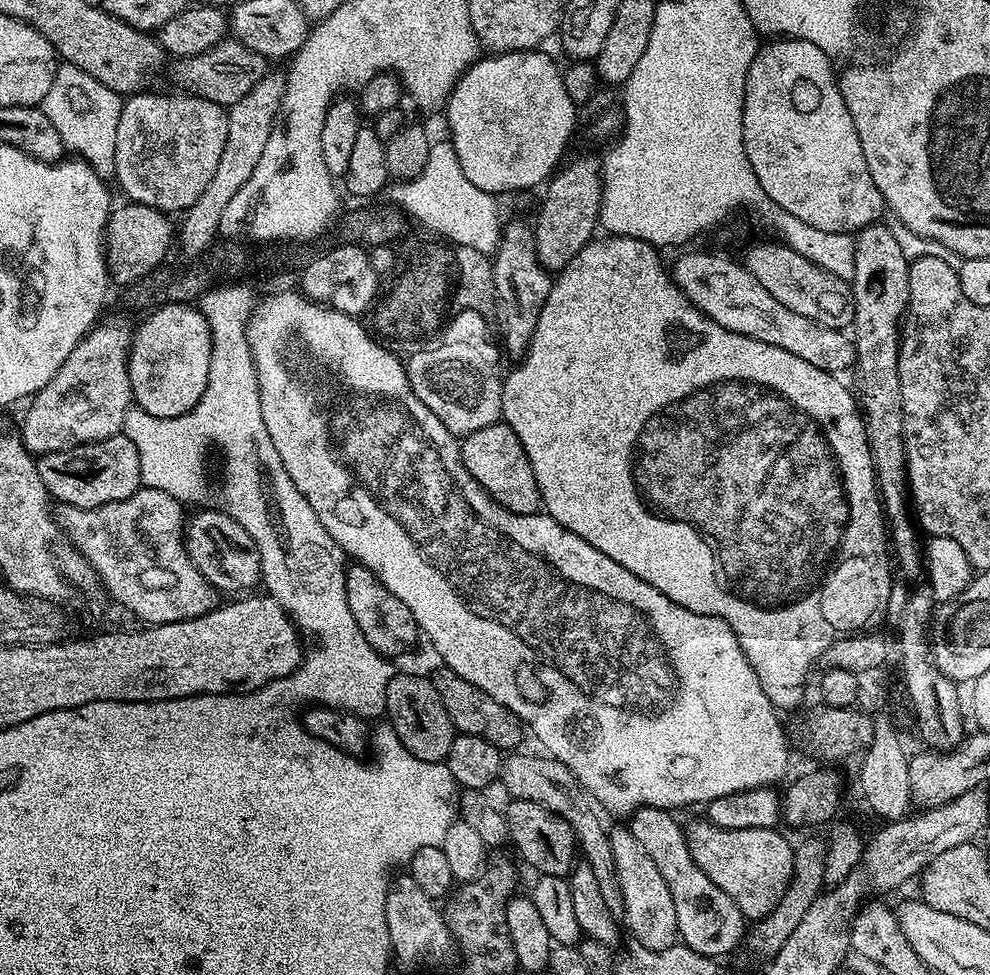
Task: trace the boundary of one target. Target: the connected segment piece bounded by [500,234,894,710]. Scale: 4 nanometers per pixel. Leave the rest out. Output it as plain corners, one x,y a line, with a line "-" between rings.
608,234
603,238
605,240
600,240
601,238
592,239
553,279
550,294
546,298
542,310
538,313
538,324
534,326
532,331
532,340
529,341
524,355
519,357
517,364
520,365
509,376
507,373
503,377
502,402
504,405
500,411
503,423
508,424
510,430
514,430
514,434
518,434
518,442
522,442
522,450
526,450
530,470
534,470
534,482
538,482
540,503
547,515
552,516
562,526
566,526
566,530
578,534
578,538
590,542
590,546
594,546
594,550
602,550
602,554
606,554
606,558
614,558
614,562
618,562
618,566
626,566
626,570
630,570
630,574
642,578
642,582
650,582
650,586
654,586
654,590
666,594
666,598
670,598
670,602
678,602
678,606
686,606
686,610
694,610
698,614
717,616
725,620
730,626
730,630
734,630
734,634
754,670
754,674
758,674
758,682
762,682
762,690
766,694
766,698
770,698
770,702
778,710
796,708
804,700
804,692
800,687
803,686
804,679
807,678
808,671
812,668
812,663
815,665
819,661
820,655
826,650
826,646
838,642
840,637
863,633
867,629
864,627
876,615
879,617
885,611
885,604
894,583
893,576
891,577
888,574
888,560
890,564
890,558
889,555
887,558
884,554
886,536
885,533
883,536
880,526
882,510
878,505
876,473
872,471
872,455
868,449
868,434
864,430
864,419
858,407
857,399
853,396
850,388
850,393
848,393
847,386
833,373
818,370
818,366
810,366
810,362
802,362
802,358
798,358
798,354
790,354
790,350
782,350
782,346
770,346
758,338
750,338
737,332
731,332
722,326
718,326
718,322
711,320
704,312
699,312
687,300
680,287
672,281
669,269
665,265
664,268
660,265
661,253
651,244
629,236

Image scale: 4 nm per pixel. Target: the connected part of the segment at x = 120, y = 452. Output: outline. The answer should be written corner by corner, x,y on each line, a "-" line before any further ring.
123,434
85,443
71,450
48,452
37,459
36,465
49,497
61,496
61,501
83,508
97,508
106,502
121,500
142,487
138,446

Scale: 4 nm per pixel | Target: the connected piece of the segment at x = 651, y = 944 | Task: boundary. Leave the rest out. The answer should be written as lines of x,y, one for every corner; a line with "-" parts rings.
628,827
612,828
608,836
618,882
621,883
622,898
625,900
622,916
628,919
628,928
636,935
635,943
655,952
666,950
678,940
678,918
674,914
674,898
670,898
670,886
666,886
662,874
658,874
658,866
654,866
654,858
642,850
638,838
634,838

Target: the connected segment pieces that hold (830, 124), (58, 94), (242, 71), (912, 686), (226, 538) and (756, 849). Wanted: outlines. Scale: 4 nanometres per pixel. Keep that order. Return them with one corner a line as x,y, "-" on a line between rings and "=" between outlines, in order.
776,38
756,49
756,56
750,62
750,70
746,74
746,90
744,91
744,145
746,158
750,158
750,166
762,186
762,190
772,199
777,209
781,208
785,217
806,222
806,226
814,226
818,230
834,230
855,234
868,224
877,223
880,215
885,215
886,205
878,186
874,186
874,178
870,178
870,170
866,166
866,154
862,154
862,144
858,142
858,130
854,130
854,118
850,118
850,110
846,110
846,102
842,98
842,90
837,69
832,69
833,61
814,42
793,40
791,38
=
61,63
56,69
56,77
46,90
46,98
42,107
46,118
54,122
54,130
58,130
65,149
85,160
106,182
115,177
115,138
122,97
106,86
90,82
88,75
72,64
=
235,38
222,39
210,46
210,50
202,50
202,54
179,57
173,64
176,65
172,68
172,80
180,87
177,89
223,106
238,102
242,94
250,94
252,87
266,75
265,57
=
920,586
920,588
913,587
908,594
908,601
906,602
905,608
902,610
902,616
898,625
898,631
900,631
900,672
904,675
904,688
912,695
912,712
916,715
916,728
920,731
920,736
925,740
927,747
932,750
947,750
950,748
957,748
960,745
961,740
966,735
966,729
964,729
964,716
966,720
966,712
960,709
960,692
958,689
957,681
951,680
946,674
942,674
936,669
935,659
930,651
930,625
934,619
934,601
932,598
932,591
926,586
=
222,510
216,512
200,512
196,517
187,521
184,529
184,549
190,554
190,558
194,562
194,566
198,566
198,570
221,592
236,592
232,594
240,594
245,590
252,588
261,583
260,579
260,554
258,546
254,542
254,538
250,538
250,534
236,521
230,518
=
706,818
687,825
688,849
698,862
702,874
722,889
738,906
738,910
749,921
761,920
774,906
778,898
788,889
792,880
793,845
776,828
742,828
726,830
714,826

